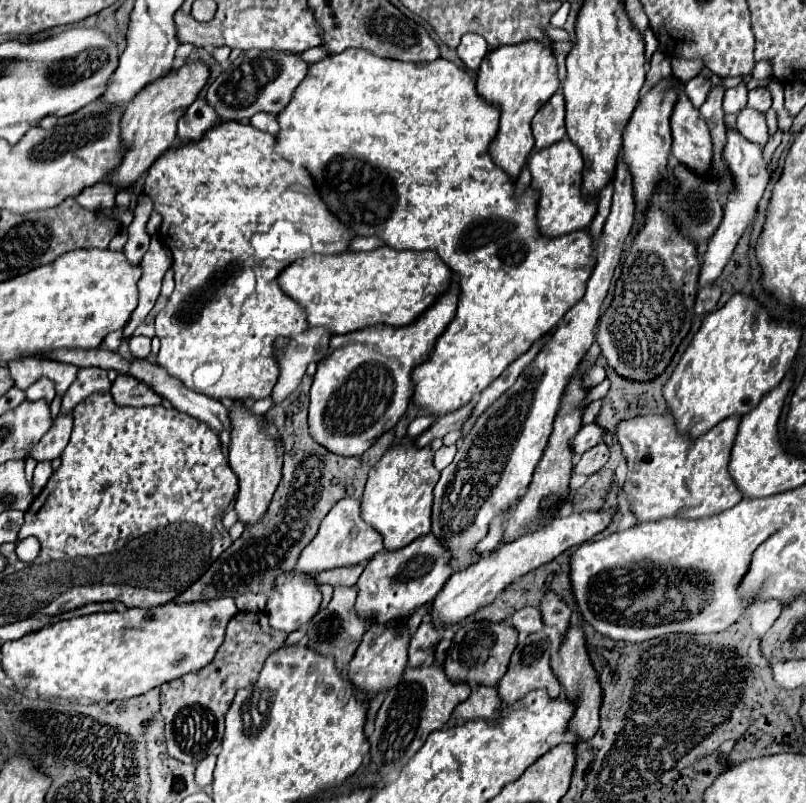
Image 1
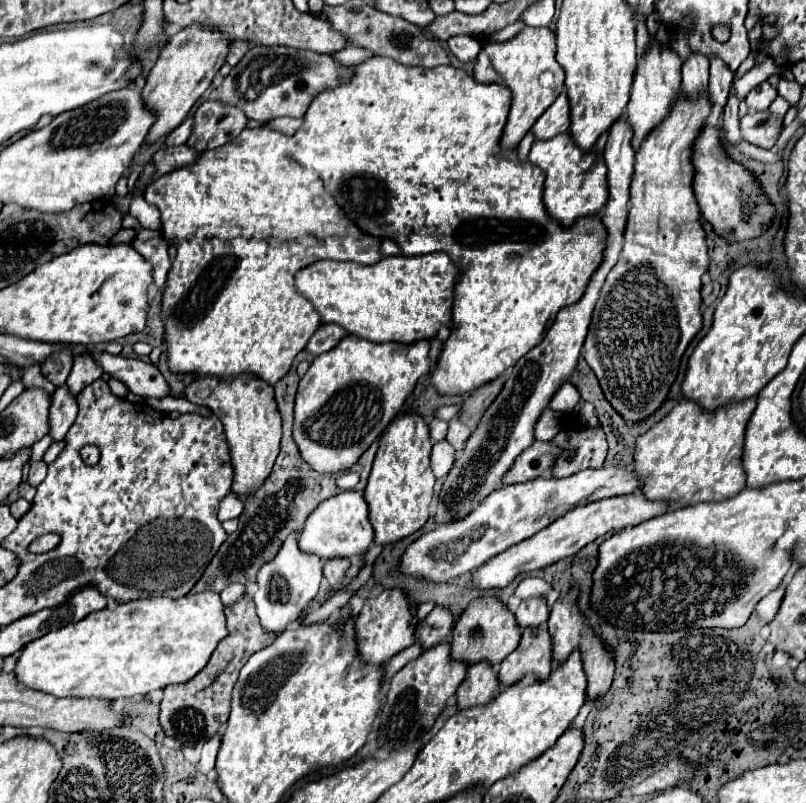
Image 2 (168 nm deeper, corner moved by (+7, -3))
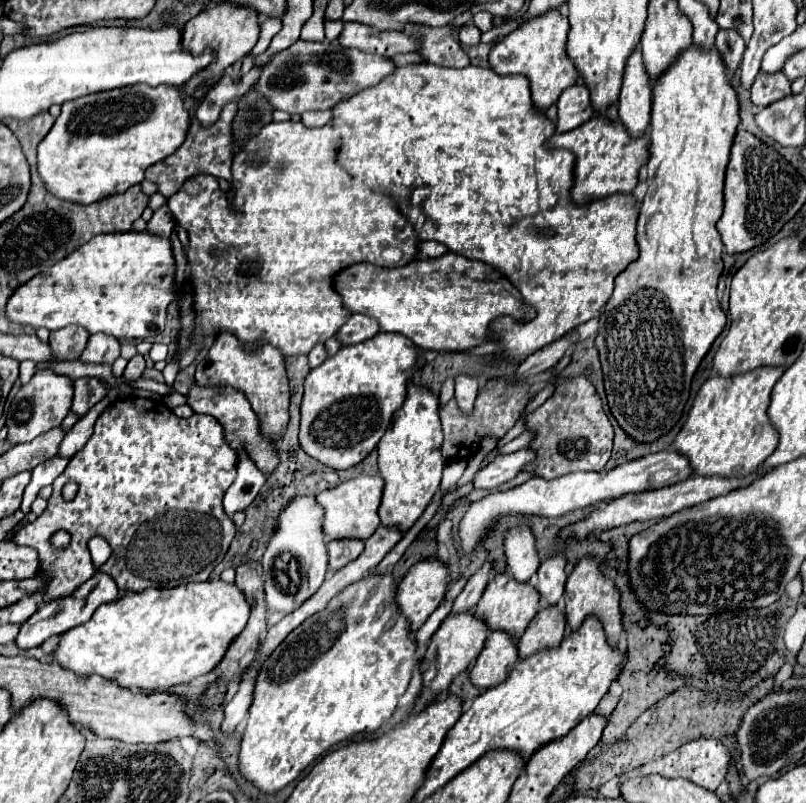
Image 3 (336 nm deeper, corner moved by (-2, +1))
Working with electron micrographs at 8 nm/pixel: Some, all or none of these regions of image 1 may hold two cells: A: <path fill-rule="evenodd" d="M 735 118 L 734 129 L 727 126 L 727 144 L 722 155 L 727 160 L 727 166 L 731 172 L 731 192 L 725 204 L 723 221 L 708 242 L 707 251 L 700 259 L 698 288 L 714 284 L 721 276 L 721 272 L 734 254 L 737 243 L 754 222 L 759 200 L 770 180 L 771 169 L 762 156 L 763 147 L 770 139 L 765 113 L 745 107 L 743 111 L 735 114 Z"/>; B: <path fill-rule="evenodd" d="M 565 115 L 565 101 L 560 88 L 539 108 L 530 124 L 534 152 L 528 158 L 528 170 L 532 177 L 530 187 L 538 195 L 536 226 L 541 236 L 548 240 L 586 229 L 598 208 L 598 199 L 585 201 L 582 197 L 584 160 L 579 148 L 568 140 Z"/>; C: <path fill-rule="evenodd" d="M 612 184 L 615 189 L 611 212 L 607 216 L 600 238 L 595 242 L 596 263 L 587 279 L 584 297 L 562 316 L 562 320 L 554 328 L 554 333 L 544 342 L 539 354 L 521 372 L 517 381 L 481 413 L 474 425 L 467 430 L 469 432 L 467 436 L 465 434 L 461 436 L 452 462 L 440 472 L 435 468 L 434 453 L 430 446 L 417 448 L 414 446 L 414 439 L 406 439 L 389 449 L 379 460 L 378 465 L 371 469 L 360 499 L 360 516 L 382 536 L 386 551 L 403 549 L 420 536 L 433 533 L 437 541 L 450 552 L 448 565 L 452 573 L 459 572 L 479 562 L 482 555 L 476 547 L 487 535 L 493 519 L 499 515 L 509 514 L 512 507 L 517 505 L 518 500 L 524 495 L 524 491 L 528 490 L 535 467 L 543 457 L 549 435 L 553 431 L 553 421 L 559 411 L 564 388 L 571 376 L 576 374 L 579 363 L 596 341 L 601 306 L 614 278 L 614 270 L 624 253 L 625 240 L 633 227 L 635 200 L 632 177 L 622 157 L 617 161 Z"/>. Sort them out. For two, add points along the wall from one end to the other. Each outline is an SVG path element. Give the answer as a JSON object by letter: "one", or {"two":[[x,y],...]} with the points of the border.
{"A":{"two":[[734,129],[746,139],[758,143],[762,147]]},"B":{"two":[[566,137],[550,145],[534,151]]},"C":{"two":[[441,472],[432,492],[432,532]]}}

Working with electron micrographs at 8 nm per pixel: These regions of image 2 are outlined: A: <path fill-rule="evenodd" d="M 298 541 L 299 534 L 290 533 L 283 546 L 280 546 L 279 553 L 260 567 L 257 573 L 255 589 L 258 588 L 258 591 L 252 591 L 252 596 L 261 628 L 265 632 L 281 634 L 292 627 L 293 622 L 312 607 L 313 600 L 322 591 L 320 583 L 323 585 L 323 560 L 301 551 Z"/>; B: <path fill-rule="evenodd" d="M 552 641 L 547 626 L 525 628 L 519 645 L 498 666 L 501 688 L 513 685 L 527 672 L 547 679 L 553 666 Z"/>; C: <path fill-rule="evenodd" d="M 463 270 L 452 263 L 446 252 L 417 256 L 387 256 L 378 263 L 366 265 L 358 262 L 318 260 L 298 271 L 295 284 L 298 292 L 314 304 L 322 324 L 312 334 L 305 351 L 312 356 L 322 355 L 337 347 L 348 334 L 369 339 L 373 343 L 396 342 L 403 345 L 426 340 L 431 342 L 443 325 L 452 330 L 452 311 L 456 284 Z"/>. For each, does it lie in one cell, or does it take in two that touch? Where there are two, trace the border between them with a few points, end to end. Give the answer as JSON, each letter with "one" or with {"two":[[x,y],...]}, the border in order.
{"A":"one","B":"one","C":{"two":[[322,324],[328,322],[336,323],[349,333]]}}

